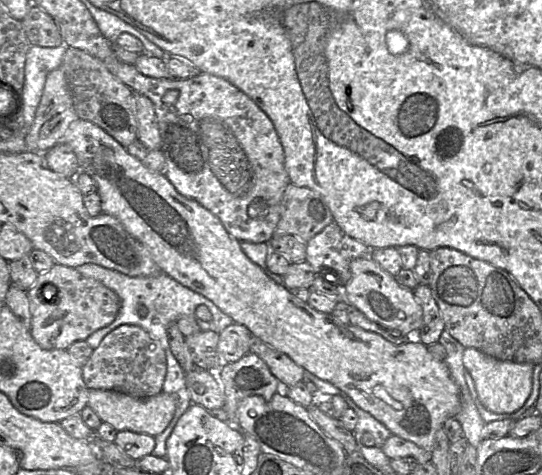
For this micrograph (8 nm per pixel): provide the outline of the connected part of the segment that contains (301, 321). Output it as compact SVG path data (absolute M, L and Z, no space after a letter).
M81 118L73 121L67 129L62 141L59 143L66 143L72 148L73 152L77 156L79 173L86 173L95 181L98 188L98 194L101 198L102 213L117 218L125 230L146 248L162 273L165 273L183 286L188 287L211 300L221 311L230 316L234 323L245 326L252 333L252 335L258 337L275 350L287 355L297 365L301 366L306 371L315 375L319 379L330 382L335 387L342 390L359 408L368 412L375 419L381 422L392 433L392 435L410 441L426 451L430 452L432 450L437 431L443 428L445 422L449 418L456 418L456 415L460 411L461 399L459 388L452 379L445 361L435 359L430 353L428 346L424 345L422 342L410 342L394 345L377 333L366 331L358 326L352 326L351 324L344 325L331 314L319 312L312 308L307 302L297 299L292 295L289 289L287 289L284 285L277 284L274 280L268 277L258 265L248 258L240 247L240 241L235 239L226 231L219 218L200 205L197 201L188 199L181 195L166 176L147 168L143 161L140 161L136 157L130 155L125 147L107 134L102 128L92 122Z

